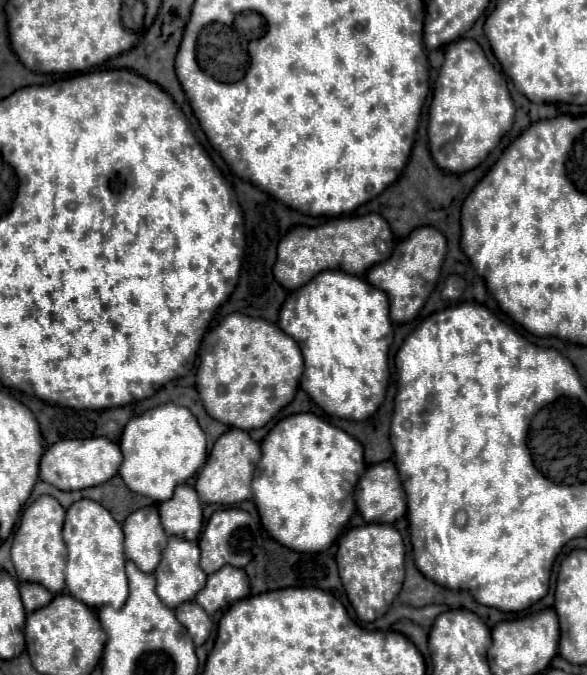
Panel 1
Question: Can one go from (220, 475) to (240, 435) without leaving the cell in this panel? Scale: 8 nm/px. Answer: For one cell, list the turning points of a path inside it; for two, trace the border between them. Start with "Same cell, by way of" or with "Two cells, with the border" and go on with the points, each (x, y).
Same cell, by way of (227, 472), (224, 458)

